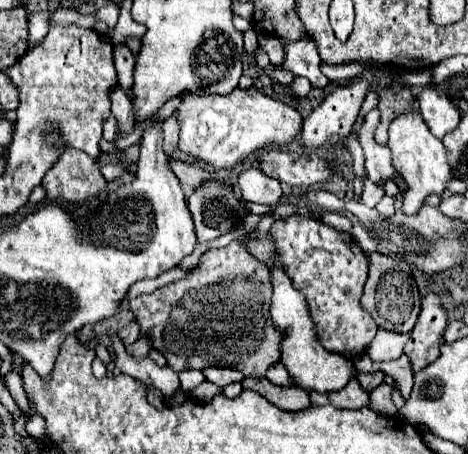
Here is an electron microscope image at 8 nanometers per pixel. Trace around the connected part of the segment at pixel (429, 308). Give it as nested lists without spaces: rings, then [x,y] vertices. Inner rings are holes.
[[[426,294],[422,298],[420,318],[410,332],[410,340],[404,346],[404,354],[410,358],[412,372],[418,372],[432,364],[440,356],[440,344],[446,330],[446,310],[440,304],[438,294]]]

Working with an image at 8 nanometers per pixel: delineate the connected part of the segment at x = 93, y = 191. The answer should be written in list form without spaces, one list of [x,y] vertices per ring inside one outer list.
[[[66,150],[60,162],[46,172],[42,186],[46,188],[48,202],[74,204],[94,198],[106,188],[106,180],[100,174],[96,158],[80,150]]]

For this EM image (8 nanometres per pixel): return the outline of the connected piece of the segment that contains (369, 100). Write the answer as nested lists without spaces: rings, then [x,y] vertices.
[[[370,91],[361,106],[359,115],[356,120],[356,124],[354,124],[354,128],[352,128],[352,132],[358,132],[360,130],[360,126],[362,126],[362,122],[364,122],[366,115],[378,105],[378,97],[375,91]]]

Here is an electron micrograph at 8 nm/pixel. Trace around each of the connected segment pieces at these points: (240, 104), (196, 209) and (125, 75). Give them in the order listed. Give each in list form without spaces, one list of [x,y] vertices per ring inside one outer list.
[[[254,86],[248,90],[236,88],[226,96],[184,94],[180,106],[176,108],[176,120],[180,124],[178,148],[212,164],[214,168],[232,168],[244,156],[270,144],[286,146],[296,138],[302,126],[298,110],[262,94]]]
[[[210,180],[200,184],[188,198],[196,234],[200,240],[218,238],[218,230],[234,230],[238,222],[250,214],[246,202],[234,194],[232,184]]]
[[[126,44],[114,46],[114,64],[118,72],[118,84],[122,90],[132,86],[132,70],[134,70],[134,54],[128,50]]]

